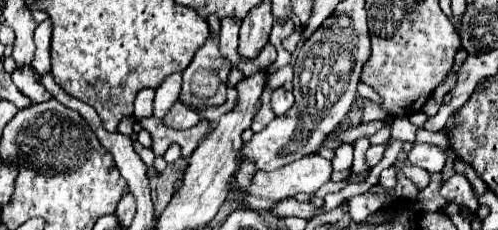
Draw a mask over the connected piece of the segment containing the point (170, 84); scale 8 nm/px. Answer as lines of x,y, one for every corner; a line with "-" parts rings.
176,73
160,83
160,87
156,89
156,97
154,97
154,117
164,119
166,113
170,111
170,107
178,101
180,81
182,81
182,75

